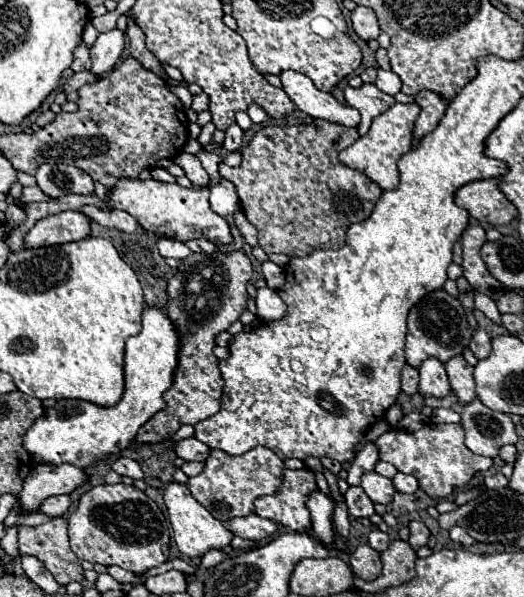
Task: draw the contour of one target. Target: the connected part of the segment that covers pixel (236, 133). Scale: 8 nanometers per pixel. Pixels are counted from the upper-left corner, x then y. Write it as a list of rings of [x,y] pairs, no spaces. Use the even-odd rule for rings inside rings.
[[[236,123],[231,125],[225,133],[225,141],[223,143],[224,148],[229,152],[240,149],[242,146],[243,135],[244,132]]]

